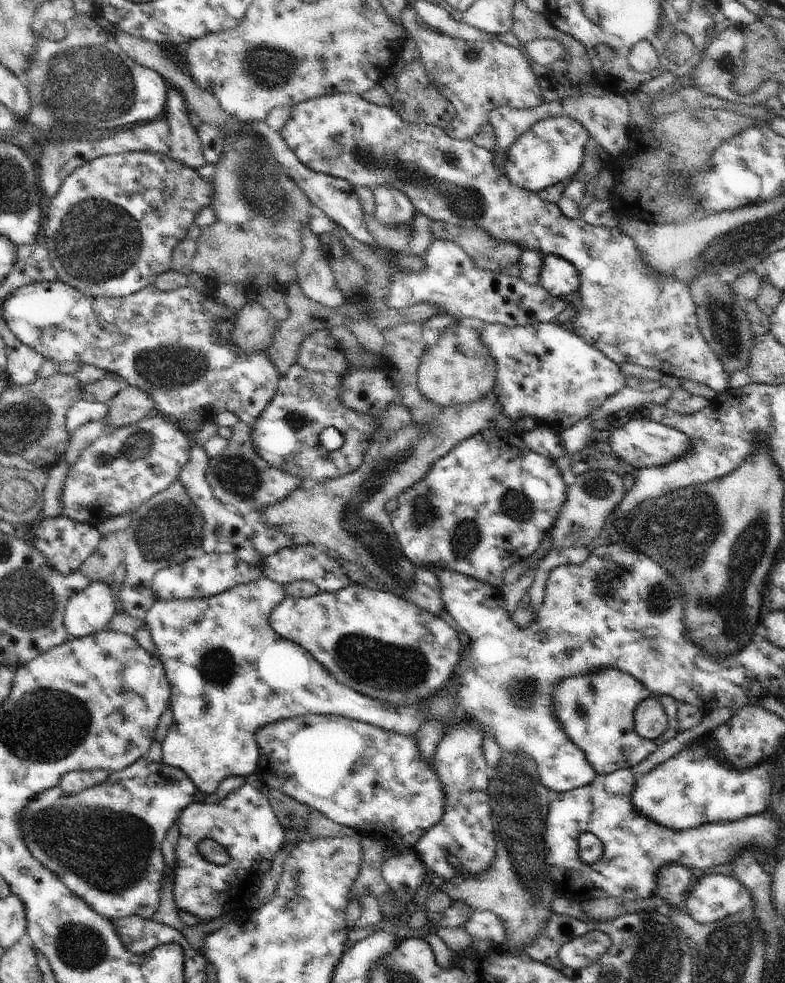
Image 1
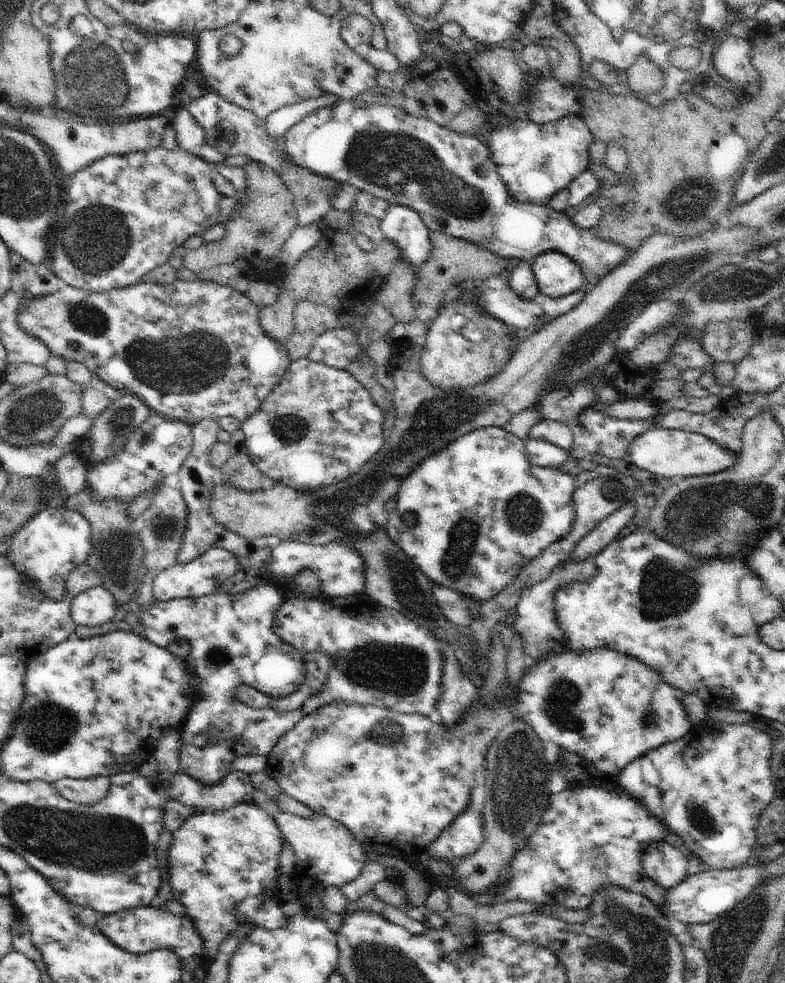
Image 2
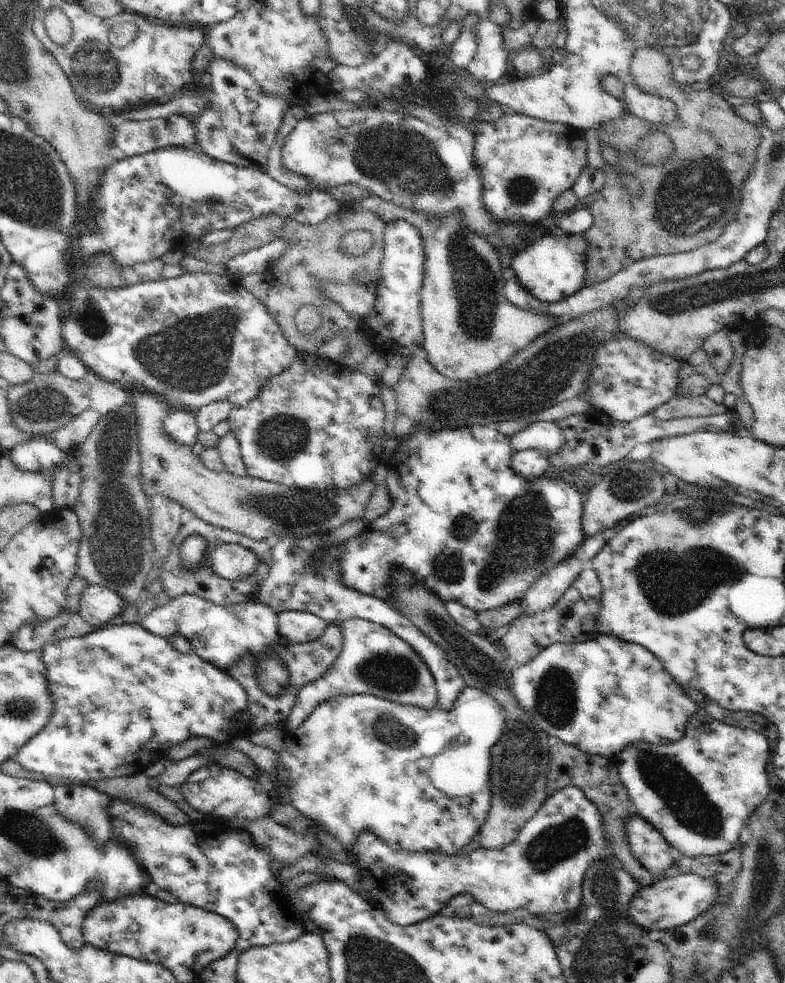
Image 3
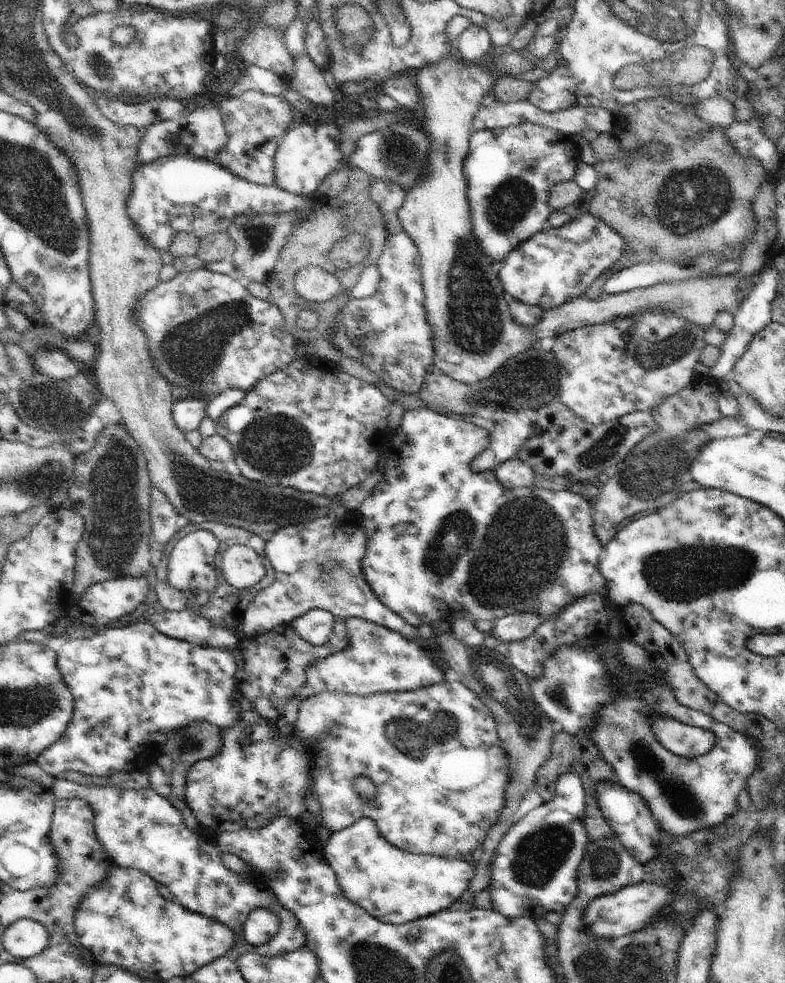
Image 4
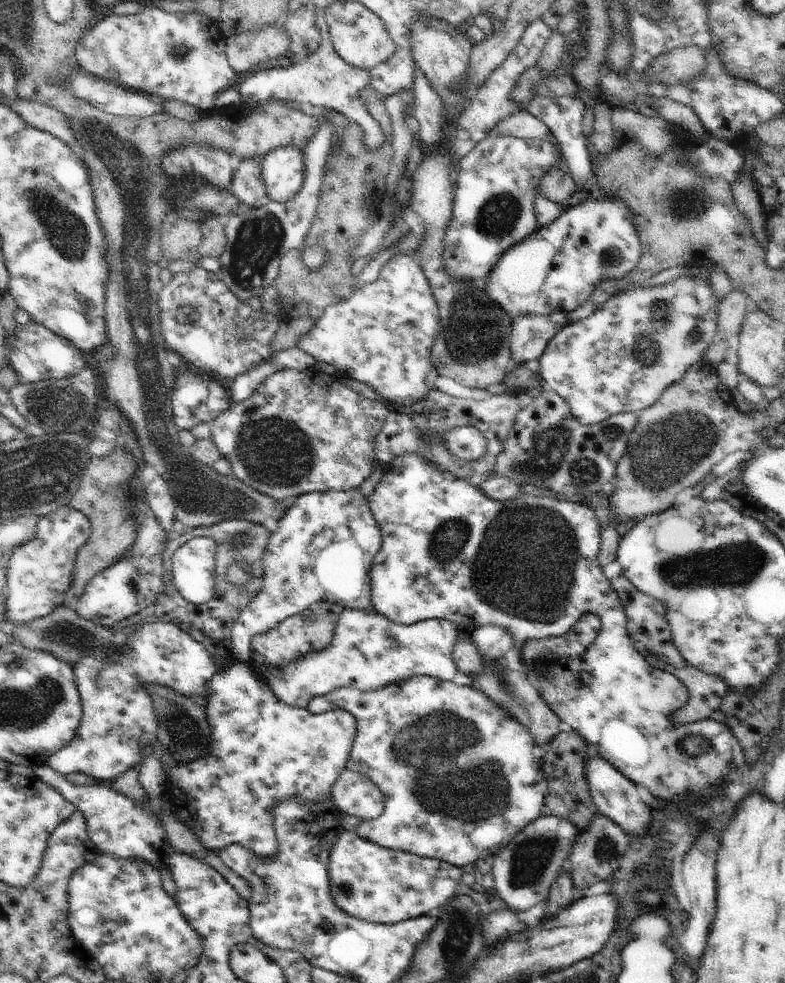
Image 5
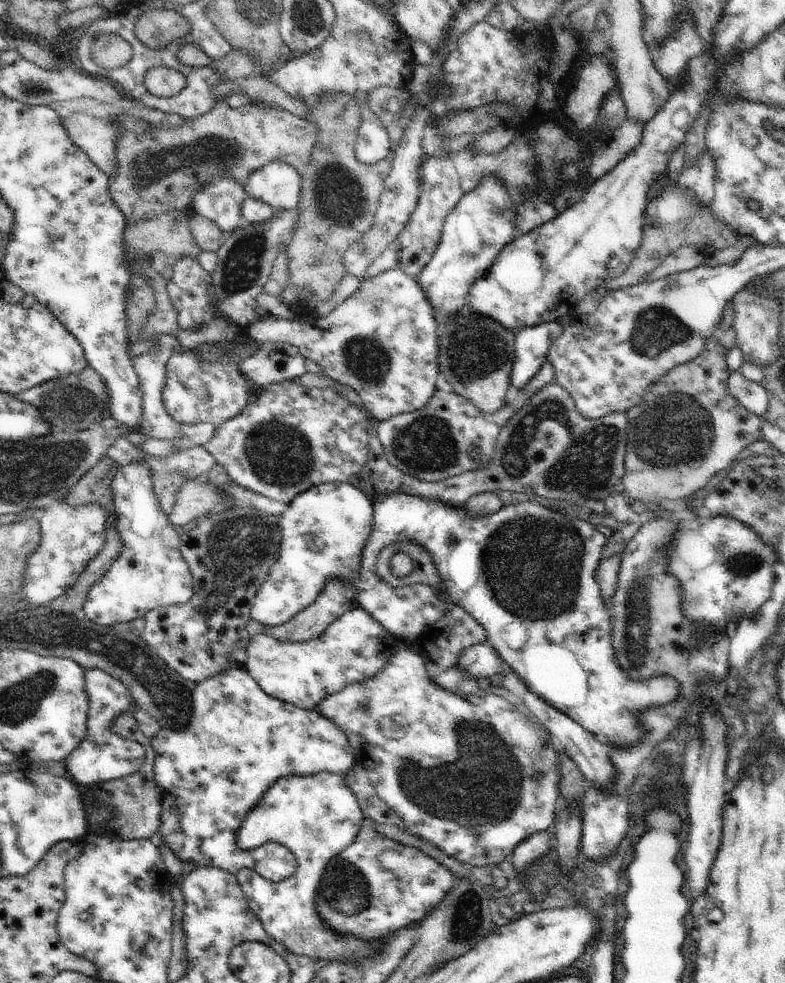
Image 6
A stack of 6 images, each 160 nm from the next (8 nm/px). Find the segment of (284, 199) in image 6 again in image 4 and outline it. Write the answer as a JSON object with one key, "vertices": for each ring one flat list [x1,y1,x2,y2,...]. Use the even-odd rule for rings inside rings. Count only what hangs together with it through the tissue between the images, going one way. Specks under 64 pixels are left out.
{"vertices":[[303,123,287,130,275,152,275,185,295,195,314,194,325,176,342,167,343,154,339,149,340,128,340,124,324,124,316,128]]}

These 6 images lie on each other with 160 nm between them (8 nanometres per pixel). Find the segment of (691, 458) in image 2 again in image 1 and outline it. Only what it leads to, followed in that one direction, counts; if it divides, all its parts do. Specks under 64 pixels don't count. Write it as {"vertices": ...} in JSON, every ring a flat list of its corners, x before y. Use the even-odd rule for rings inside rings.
{"vertices":[[634,414,626,426,611,432,608,444,613,453,640,470,669,465,693,449,693,442,685,432]]}

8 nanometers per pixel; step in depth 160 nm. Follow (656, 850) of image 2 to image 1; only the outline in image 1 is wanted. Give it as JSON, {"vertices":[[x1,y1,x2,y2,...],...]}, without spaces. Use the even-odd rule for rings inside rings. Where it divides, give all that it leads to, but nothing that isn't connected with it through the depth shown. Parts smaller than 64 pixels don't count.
{"vertices":[[668,863,658,869,655,894,669,902,680,901,693,886,693,883,692,868,686,865]]}

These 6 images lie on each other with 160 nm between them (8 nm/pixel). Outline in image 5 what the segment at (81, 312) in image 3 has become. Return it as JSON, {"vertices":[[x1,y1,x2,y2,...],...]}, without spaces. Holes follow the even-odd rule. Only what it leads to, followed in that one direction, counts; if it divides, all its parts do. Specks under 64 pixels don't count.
{"vertices":[[194,265,185,273,175,273,172,279,165,284,159,292,157,300,160,307,160,328,165,340,165,347,183,356,183,360,198,371,212,374,213,377,228,383,238,374,246,372,249,368,257,367,259,362,269,359,273,355,270,342,282,321,281,318,266,312,256,303,247,303,236,298,224,284,219,274]]}

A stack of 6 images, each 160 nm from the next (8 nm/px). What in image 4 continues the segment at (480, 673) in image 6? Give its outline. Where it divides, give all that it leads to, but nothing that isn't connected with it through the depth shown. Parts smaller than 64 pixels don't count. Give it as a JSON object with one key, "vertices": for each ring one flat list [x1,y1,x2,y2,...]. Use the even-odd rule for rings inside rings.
{"vertices":[[536,613,508,615,495,620,489,635,500,642,515,643,528,638,542,622,544,622,544,616]]}

